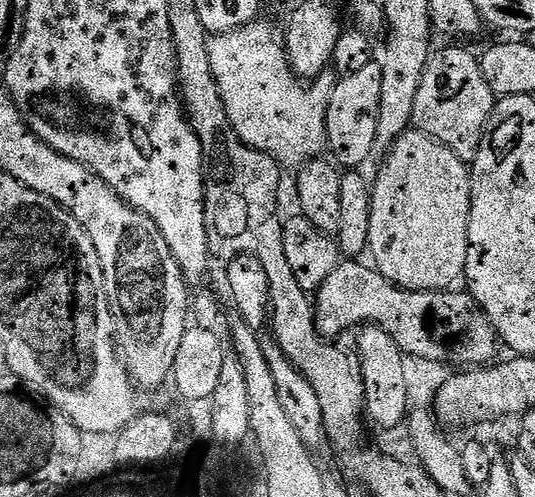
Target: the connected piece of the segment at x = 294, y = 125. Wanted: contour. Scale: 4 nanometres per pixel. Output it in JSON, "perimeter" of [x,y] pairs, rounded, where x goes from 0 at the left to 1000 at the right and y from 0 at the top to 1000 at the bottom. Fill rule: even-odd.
{"perimeter":[[[490,44],[462,48],[426,72],[394,72],[387,99],[428,245],[450,286],[531,332],[566,334],[606,312],[621,163],[596,157],[579,171],[583,177],[572,177],[576,171],[544,139],[523,58],[520,64]]]}

